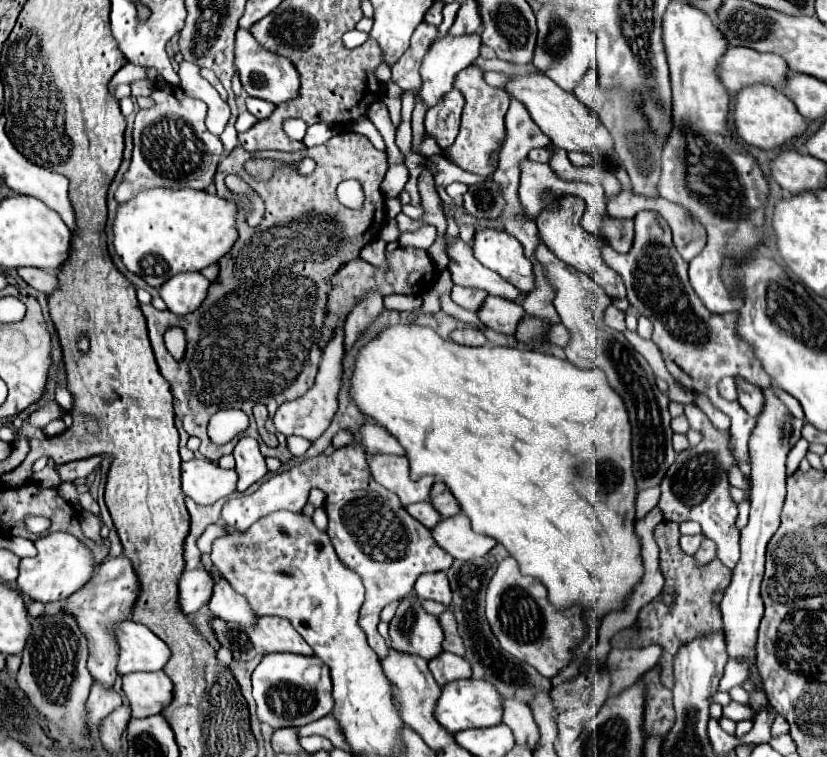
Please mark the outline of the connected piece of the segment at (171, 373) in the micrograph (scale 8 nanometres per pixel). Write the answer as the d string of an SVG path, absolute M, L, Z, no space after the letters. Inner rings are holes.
M342 132L332 136L326 144L308 148L306 152L274 152L274 150L264 150L264 152L248 152L242 146L236 146L228 156L222 158L218 164L216 172L216 190L220 198L232 200L232 192L226 188L224 178L226 174L238 174L242 176L266 202L266 218L262 226L250 228L248 224L238 224L238 242L234 244L232 252L228 252L220 260L220 276L218 280L210 286L208 298L202 302L202 306L186 316L176 316L168 310L160 312L152 304L142 306L142 312L148 320L148 332L150 332L150 342L152 350L158 362L158 368L162 376L170 382L172 394L174 394L174 412L184 420L184 428L188 434L198 436L202 440L200 444L200 454L212 462L218 462L224 454L232 454L236 440L224 446L216 446L210 442L206 434L206 424L212 414L216 414L222 408L240 408L250 416L250 426L242 436L252 436L260 442L258 430L252 422L252 408L254 404L264 404L268 406L269 417L266 422L268 431L278 436L280 444L278 448L268 448L266 444L260 444L260 450L264 456L276 456L282 462L288 462L292 458L286 436L277 432L273 423L274 412L280 406L280 402L286 400L296 400L304 396L312 386L318 372L318 364L322 360L322 350L318 346L318 340L322 336L322 326L324 326L324 314L328 310L328 294L330 294L330 278L338 268L348 264L350 260L356 260L360 256L360 250L374 238L378 238L378 232L386 220L386 198L380 192L380 182L388 170L386 154L376 150L372 142L354 132ZM264 154L270 160L280 162L280 166L274 170L272 178L266 182L260 182L252 178L244 170L244 162L252 158L260 158ZM304 156L310 156L316 160L316 170L310 176L302 176L296 172L294 164L298 164ZM346 178L356 178L366 194L364 208L360 210L350 210L342 206L336 198L336 184L346 180ZM180 326L186 334L186 354L182 360L174 360L170 352L164 346L162 334L172 328Z

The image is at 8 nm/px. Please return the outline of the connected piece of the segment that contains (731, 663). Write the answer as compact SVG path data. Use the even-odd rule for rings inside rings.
M728 658L724 666L724 676L719 682L719 691L728 692L730 688L738 686L748 678L752 664L748 664L748 658Z

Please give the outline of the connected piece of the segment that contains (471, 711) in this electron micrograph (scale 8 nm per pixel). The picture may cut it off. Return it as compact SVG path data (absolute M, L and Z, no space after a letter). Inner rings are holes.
M456 680L454 684L446 684L442 688L442 696L436 704L436 720L450 730L452 734L468 730L468 728L486 728L486 726L496 726L502 724L502 712L504 712L504 700L500 692L490 684L488 680Z

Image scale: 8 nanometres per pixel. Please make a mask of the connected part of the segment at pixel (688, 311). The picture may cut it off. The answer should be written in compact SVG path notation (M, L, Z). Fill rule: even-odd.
M650 210L638 212L634 222L636 234L632 250L626 256L604 256L604 260L624 278L628 302L654 324L652 340L662 350L662 356L674 378L678 380L678 370L682 370L686 380L690 382L690 390L706 392L712 404L730 416L730 420L734 422L734 434L730 438L732 452L738 458L742 472L750 474L748 438L754 428L754 418L746 416L746 410L738 402L724 400L718 394L716 384L724 376L742 376L752 384L766 388L770 384L770 376L756 358L754 348L750 348L750 344L746 344L736 332L738 312L712 314L702 304L702 300L688 282L688 262L678 254L668 224L658 220L658 216Z

